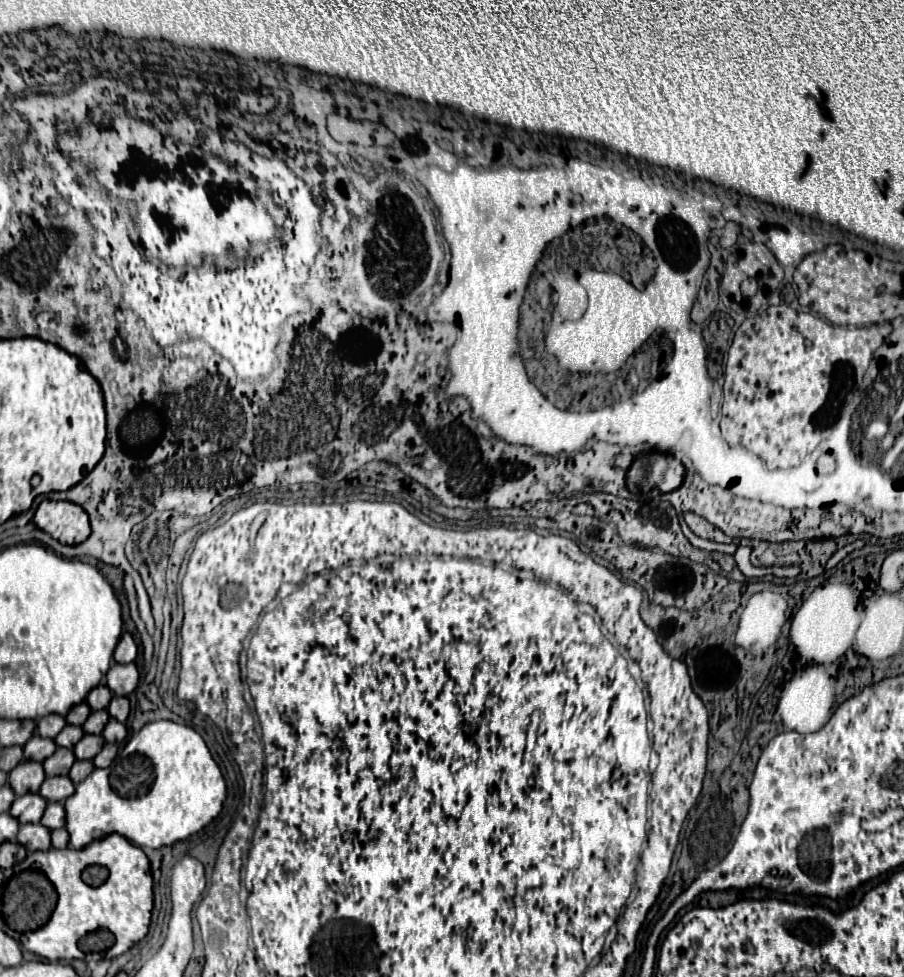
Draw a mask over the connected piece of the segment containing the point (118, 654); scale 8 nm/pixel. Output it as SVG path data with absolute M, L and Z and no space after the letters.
M128 632L122 634L122 638L120 638L120 642L114 650L114 660L118 664L128 664L136 658L136 654L138 654L138 648L136 648L136 642L134 642L132 634L128 634Z

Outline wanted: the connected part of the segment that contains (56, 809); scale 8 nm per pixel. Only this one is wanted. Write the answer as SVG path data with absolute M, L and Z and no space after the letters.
M48 802L40 824L46 826L46 828L50 828L50 830L64 828L64 806L60 802Z

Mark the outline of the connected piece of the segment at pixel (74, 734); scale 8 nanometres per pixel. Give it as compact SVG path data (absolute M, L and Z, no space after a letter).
M64 726L64 730L54 738L54 742L56 742L56 746L64 746L64 748L74 748L76 746L76 742L80 740L84 736L84 732L82 732L82 728L80 726Z

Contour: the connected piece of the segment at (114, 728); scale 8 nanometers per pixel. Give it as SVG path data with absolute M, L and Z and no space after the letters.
M108 720L104 732L102 732L102 738L106 742L122 742L126 738L126 726L118 720Z

